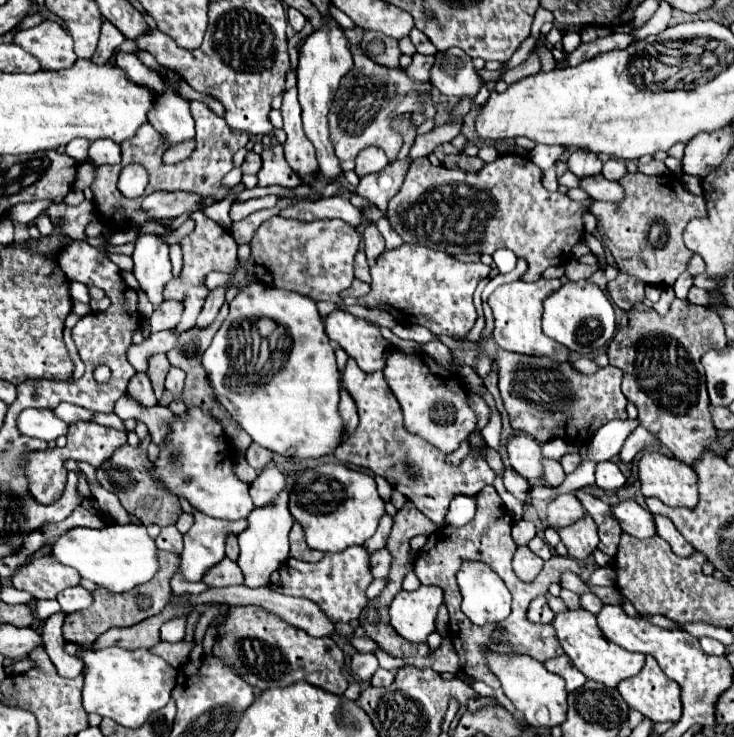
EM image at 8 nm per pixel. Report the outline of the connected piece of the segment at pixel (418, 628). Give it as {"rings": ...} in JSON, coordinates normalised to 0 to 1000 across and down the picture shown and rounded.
{"rings":[[[572,795],[564,803],[545,801],[531,820],[531,847],[556,871],[580,871],[583,860],[594,855],[594,833],[602,820],[602,801],[597,795]]]}

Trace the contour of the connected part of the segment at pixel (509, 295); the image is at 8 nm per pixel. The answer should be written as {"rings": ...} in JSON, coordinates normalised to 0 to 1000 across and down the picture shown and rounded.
{"rings":[[[733,380],[733,383],[695,383],[678,388],[668,404],[665,412],[673,423],[673,461],[684,475],[692,478],[708,478],[708,480],[747,480],[749,486],[757,486],[757,491],[774,488],[774,475],[768,469],[757,467],[757,461],[738,453],[736,434],[738,434],[738,410],[744,402],[755,399],[766,388],[763,380]]]}

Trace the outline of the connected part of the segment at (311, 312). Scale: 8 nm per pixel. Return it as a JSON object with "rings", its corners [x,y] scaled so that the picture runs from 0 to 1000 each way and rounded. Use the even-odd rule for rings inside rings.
{"rings":[[[343,383],[313,410],[313,426],[305,434],[302,445],[294,450],[286,472],[278,478],[275,494],[300,548],[343,592],[349,602],[390,621],[439,621],[452,616],[469,597],[469,573],[460,562],[463,502],[458,497],[450,459],[441,450],[441,437],[425,404]],[[360,429],[395,445],[396,459],[401,461],[398,480],[392,483],[387,502],[381,502],[381,507],[373,507],[365,521],[332,524],[330,537],[311,540],[311,535],[316,532],[305,518],[305,513],[311,513],[311,486],[305,486],[305,469],[311,469],[311,442],[316,442],[316,437],[327,431]]]}

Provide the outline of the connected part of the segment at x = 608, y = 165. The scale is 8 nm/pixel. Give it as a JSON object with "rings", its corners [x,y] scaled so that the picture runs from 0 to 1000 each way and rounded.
{"rings":[[[826,217],[826,220],[823,220],[820,236],[823,236],[823,242],[828,242],[828,244],[845,244],[853,233],[856,233],[856,231],[853,231],[853,220],[845,220],[845,217]]]}

